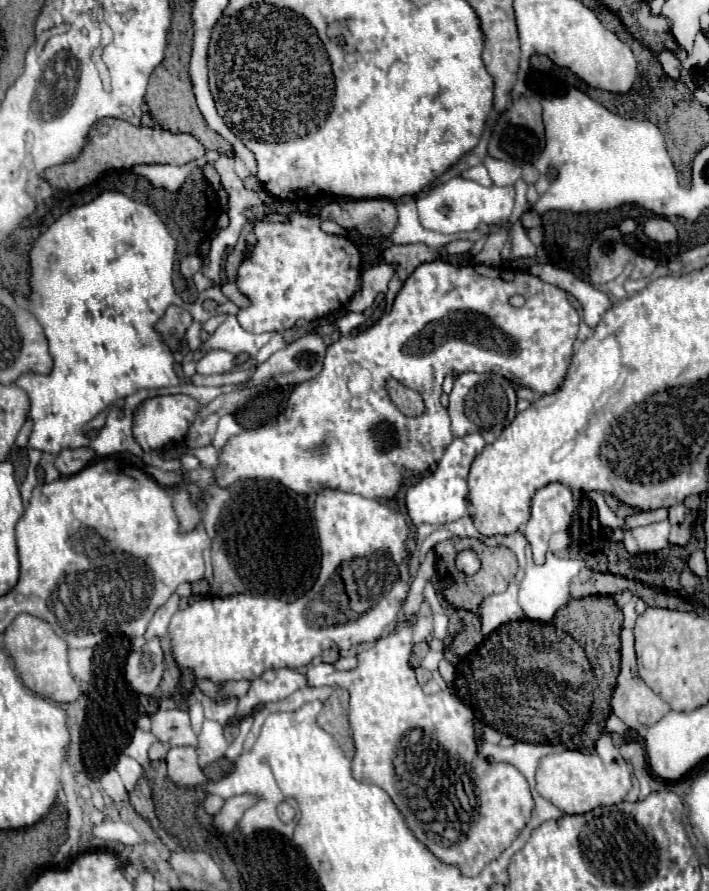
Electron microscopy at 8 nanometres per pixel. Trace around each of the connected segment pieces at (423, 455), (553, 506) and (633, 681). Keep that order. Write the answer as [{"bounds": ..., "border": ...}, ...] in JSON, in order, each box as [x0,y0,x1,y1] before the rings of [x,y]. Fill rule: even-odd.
[{"bounds":[214,261,580,499],"border":[[[448,261],[424,263],[408,277],[388,315],[368,331],[354,337],[340,337],[328,347],[322,373],[312,381],[300,383],[292,391],[286,409],[274,423],[242,431],[228,439],[214,467],[214,483],[228,489],[244,479],[274,479],[298,495],[340,489],[360,493],[362,497],[390,499],[408,475],[418,475],[436,465],[454,439],[448,411],[440,403],[446,375],[456,379],[468,371],[494,373],[538,395],[552,393],[566,377],[578,323],[580,319],[568,301],[568,293],[528,273],[486,265],[456,267]],[[512,295],[522,295],[526,303],[522,307],[512,307],[508,303]],[[390,377],[422,395],[422,415],[406,417],[394,407],[384,389]]]},{"bounds":[524,483,574,561],"border":[[[548,483],[532,497],[532,515],[524,527],[524,537],[532,545],[534,561],[544,561],[550,535],[564,531],[574,513],[572,491],[562,483]]]},{"bounds":[612,629,670,729],"border":[[[622,629],[620,633],[622,639],[622,665],[620,665],[620,675],[618,675],[618,683],[614,687],[612,693],[612,713],[622,719],[628,727],[638,729],[638,727],[650,727],[656,721],[660,721],[668,711],[670,705],[658,697],[638,675],[638,667],[636,667],[636,653],[634,653],[634,633],[632,629]]]}]

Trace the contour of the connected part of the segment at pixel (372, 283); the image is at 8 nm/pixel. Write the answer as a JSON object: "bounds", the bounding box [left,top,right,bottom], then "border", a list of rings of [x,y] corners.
{"bounds":[346,263,396,313],"border":[[[378,263],[370,269],[362,271],[362,291],[356,293],[356,297],[352,297],[352,301],[346,305],[346,309],[362,313],[364,309],[368,309],[378,293],[386,293],[388,291],[388,283],[396,273],[396,265],[392,263]]]}

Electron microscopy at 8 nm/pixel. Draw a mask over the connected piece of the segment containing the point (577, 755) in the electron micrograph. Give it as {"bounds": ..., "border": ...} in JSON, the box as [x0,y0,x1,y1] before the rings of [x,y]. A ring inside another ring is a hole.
{"bounds":[538,751,632,813],"border":[[[564,751],[556,755],[548,755],[540,761],[538,773],[538,791],[542,797],[552,801],[564,813],[588,813],[596,807],[616,805],[626,799],[628,791],[632,789],[632,765],[626,761],[604,763],[594,753],[580,753],[580,751]]]}

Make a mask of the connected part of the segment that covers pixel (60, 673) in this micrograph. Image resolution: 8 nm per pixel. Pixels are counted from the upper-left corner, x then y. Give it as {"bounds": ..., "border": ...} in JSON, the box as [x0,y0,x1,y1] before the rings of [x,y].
{"bounds":[4,615,78,701],"border":[[[18,615],[8,629],[4,631],[4,649],[14,659],[14,669],[22,683],[26,687],[32,687],[30,691],[52,699],[52,701],[74,701],[78,697],[78,685],[74,683],[70,671],[68,671],[68,649],[56,633],[52,633],[52,627],[46,621],[40,621],[32,615]]]}

